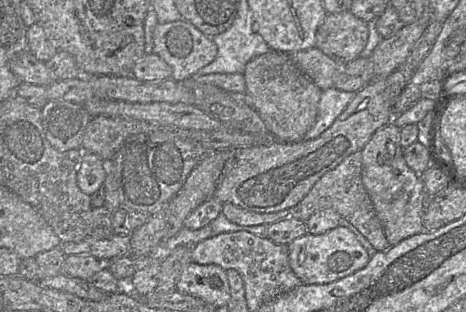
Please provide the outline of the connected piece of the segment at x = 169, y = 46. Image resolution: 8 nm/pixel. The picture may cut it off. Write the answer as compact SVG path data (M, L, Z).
M181 19L156 25L153 31L153 53L161 57L171 67L172 79L183 81L192 77L215 59L217 46L211 37L203 34L192 23Z

